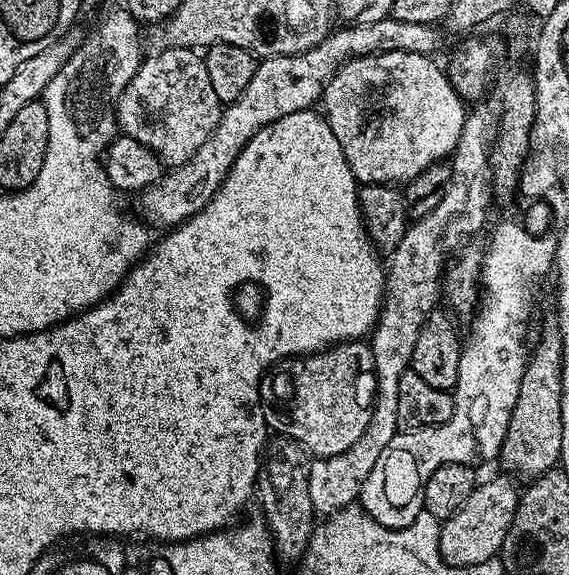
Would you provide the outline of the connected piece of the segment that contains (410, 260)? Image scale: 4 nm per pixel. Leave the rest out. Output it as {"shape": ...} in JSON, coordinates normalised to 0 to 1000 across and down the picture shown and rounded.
{"shape":[[[838,177],[831,184],[838,186],[831,193],[828,188],[817,198],[812,238],[805,238],[801,261],[791,271],[794,287],[791,322],[784,322],[784,336],[777,336],[777,350],[770,350],[770,357],[756,363],[756,370],[736,376],[712,402],[707,419],[699,419],[696,431],[685,438],[684,450],[689,452],[680,452],[678,457],[675,527],[668,534],[661,565],[650,577],[650,602],[661,643],[661,703],[654,708],[650,739],[643,743],[643,753],[636,753],[636,760],[629,760],[629,767],[615,774],[608,788],[594,788],[571,798],[555,795],[547,800],[545,871],[550,890],[557,897],[580,897],[589,889],[599,889],[601,883],[613,882],[631,870],[636,843],[643,830],[650,830],[650,816],[657,816],[664,795],[671,795],[671,781],[678,781],[678,774],[685,774],[689,762],[699,755],[699,663],[707,663],[707,649],[714,649],[722,640],[728,593],[735,593],[735,579],[754,548],[768,539],[772,527],[766,525],[775,525],[777,487],[791,447],[800,445],[817,428],[814,423],[828,409],[851,395],[851,379],[858,374],[858,339],[861,341],[865,332],[865,250],[872,245],[875,226],[873,188],[868,190],[851,177]]]}

